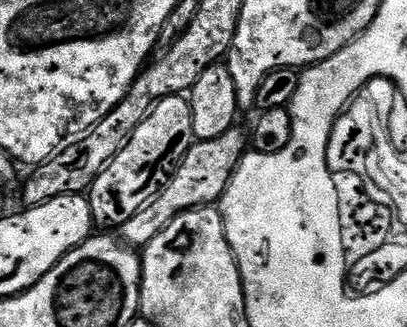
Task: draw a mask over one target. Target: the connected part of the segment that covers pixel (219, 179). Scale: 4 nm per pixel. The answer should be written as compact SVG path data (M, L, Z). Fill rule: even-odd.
M245 129L229 130L224 132L224 136L216 136L216 140L203 142L195 140L180 160L168 185L144 209L136 212L132 220L128 220L120 227L121 241L131 248L145 248L148 244L152 244L152 240L156 240L156 236L160 236L160 232L164 232L164 228L168 228L168 224L172 224L172 220L176 220L176 216L201 206L221 203L222 194L228 188L228 180L232 180L240 160L246 153L248 153L248 134Z

